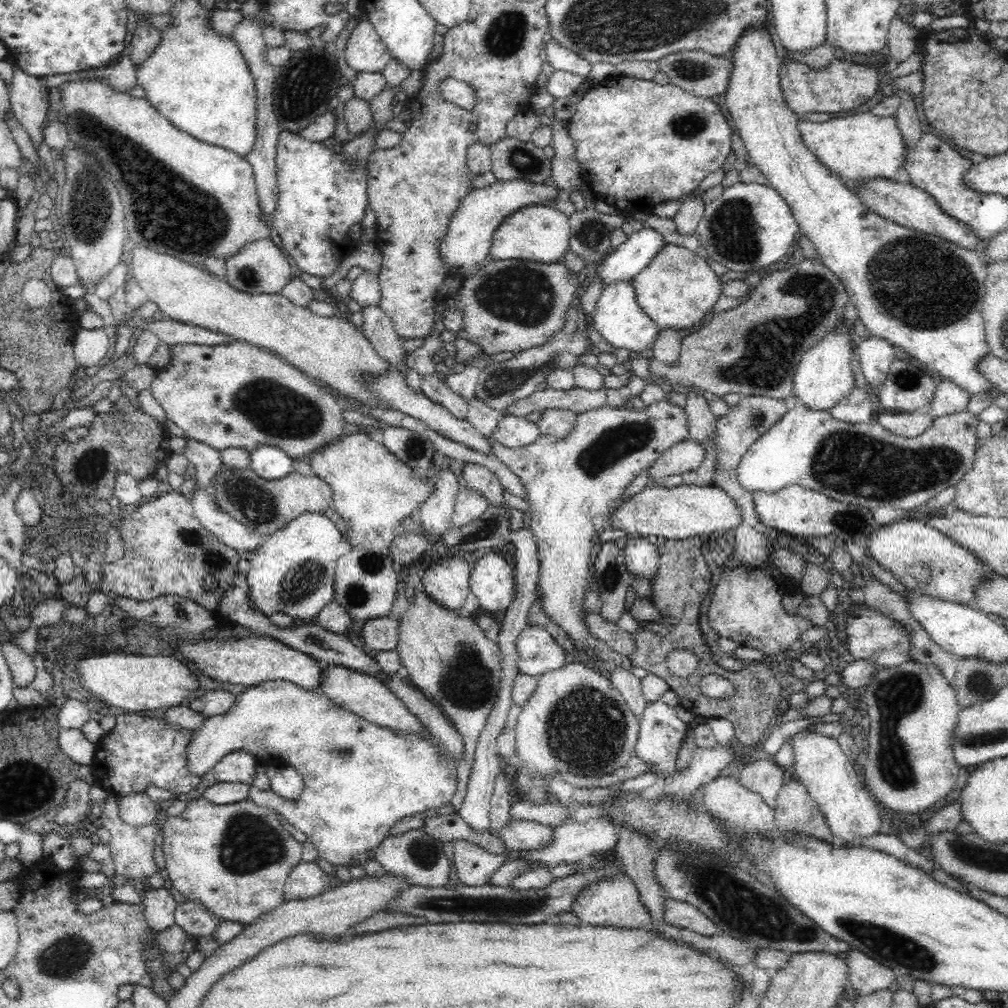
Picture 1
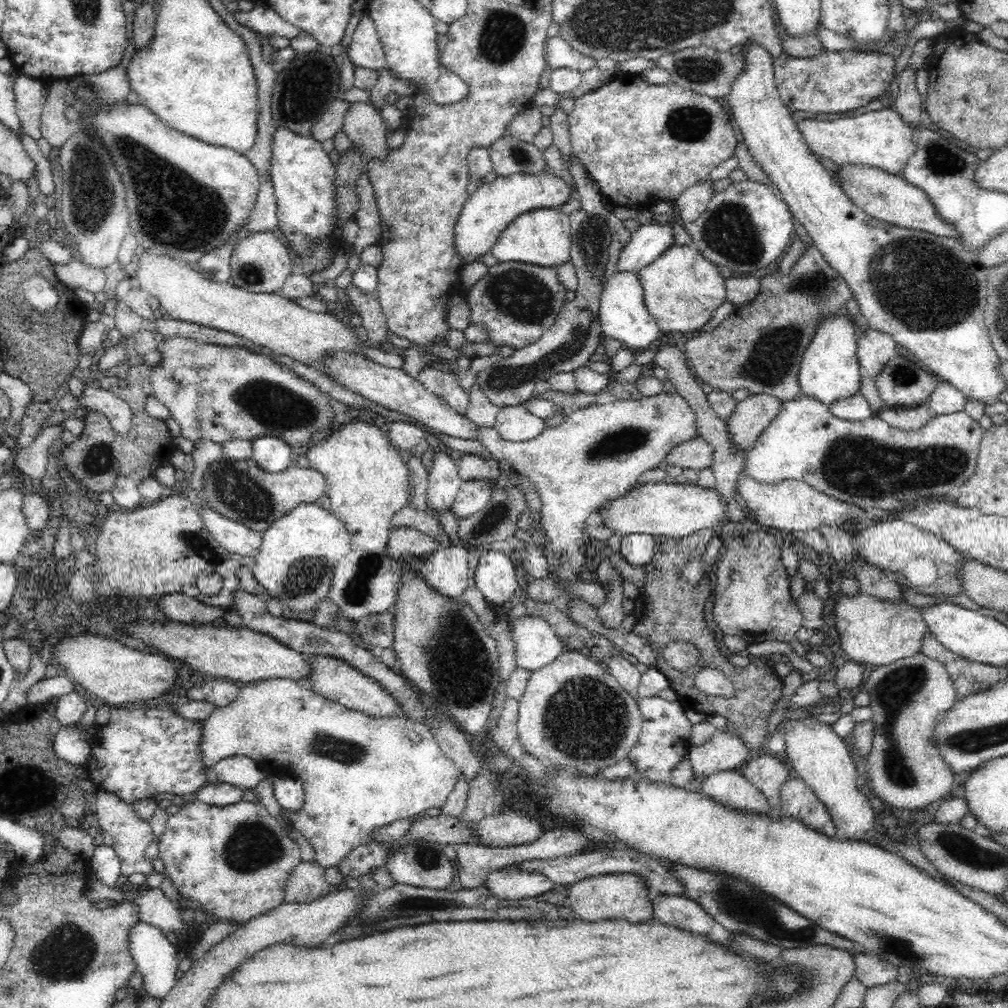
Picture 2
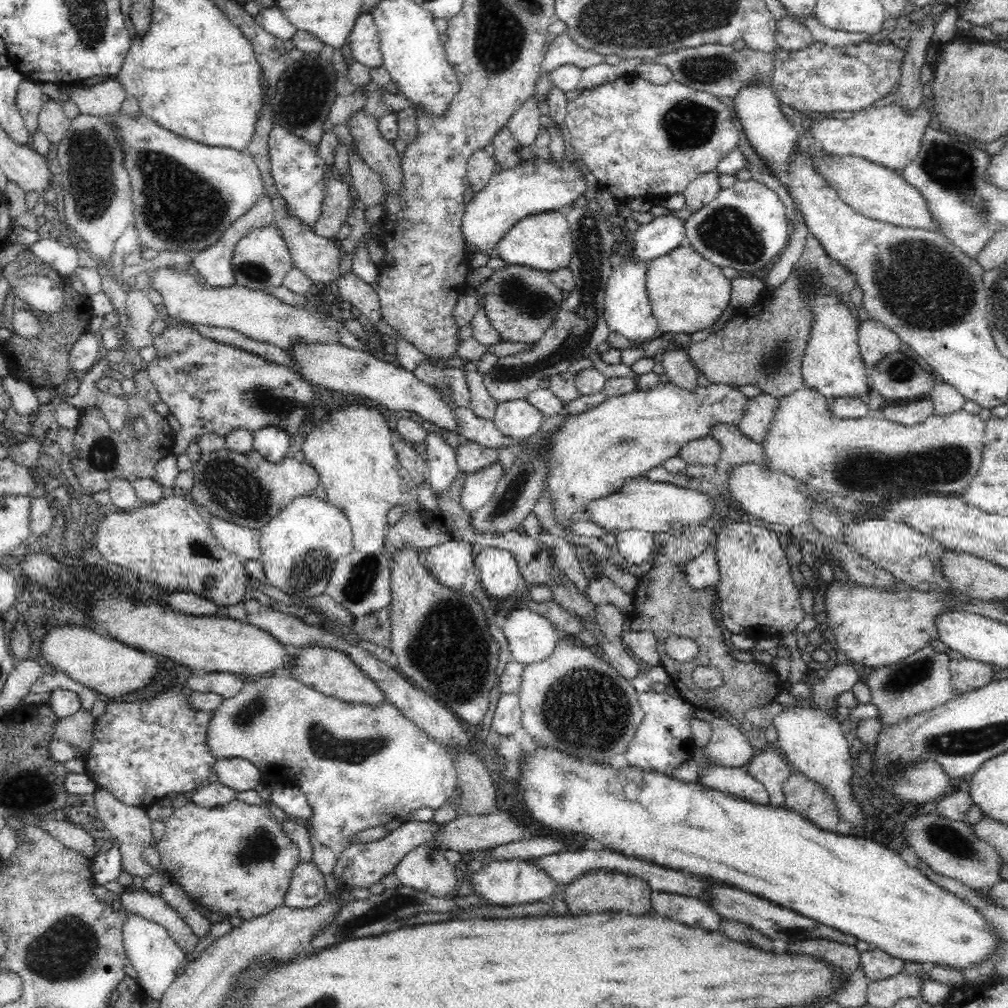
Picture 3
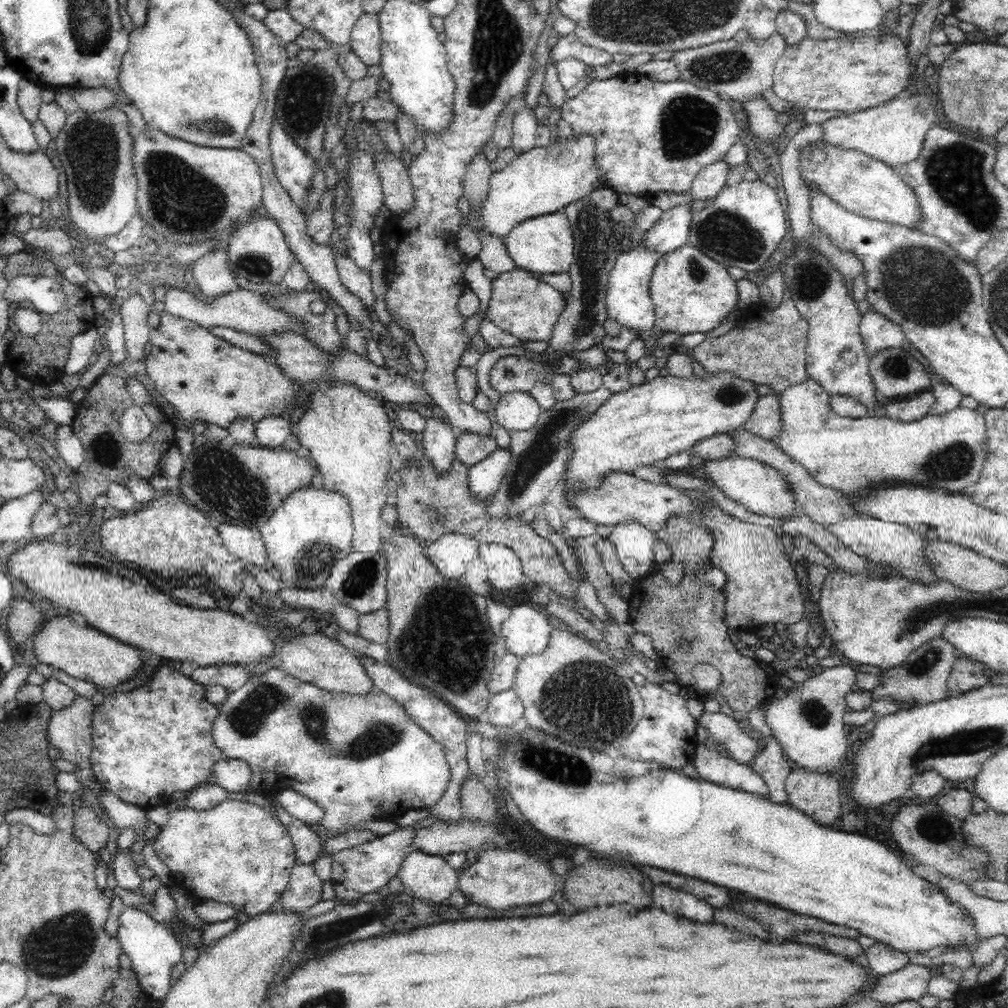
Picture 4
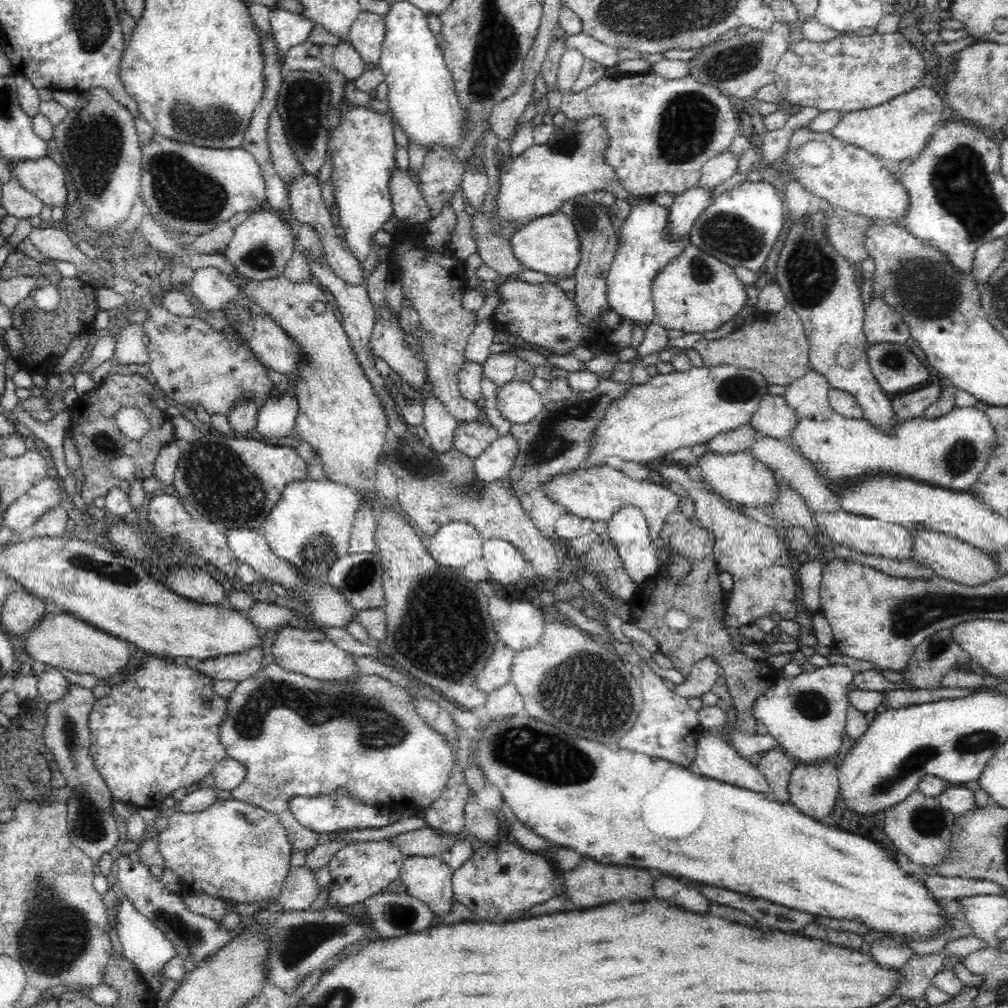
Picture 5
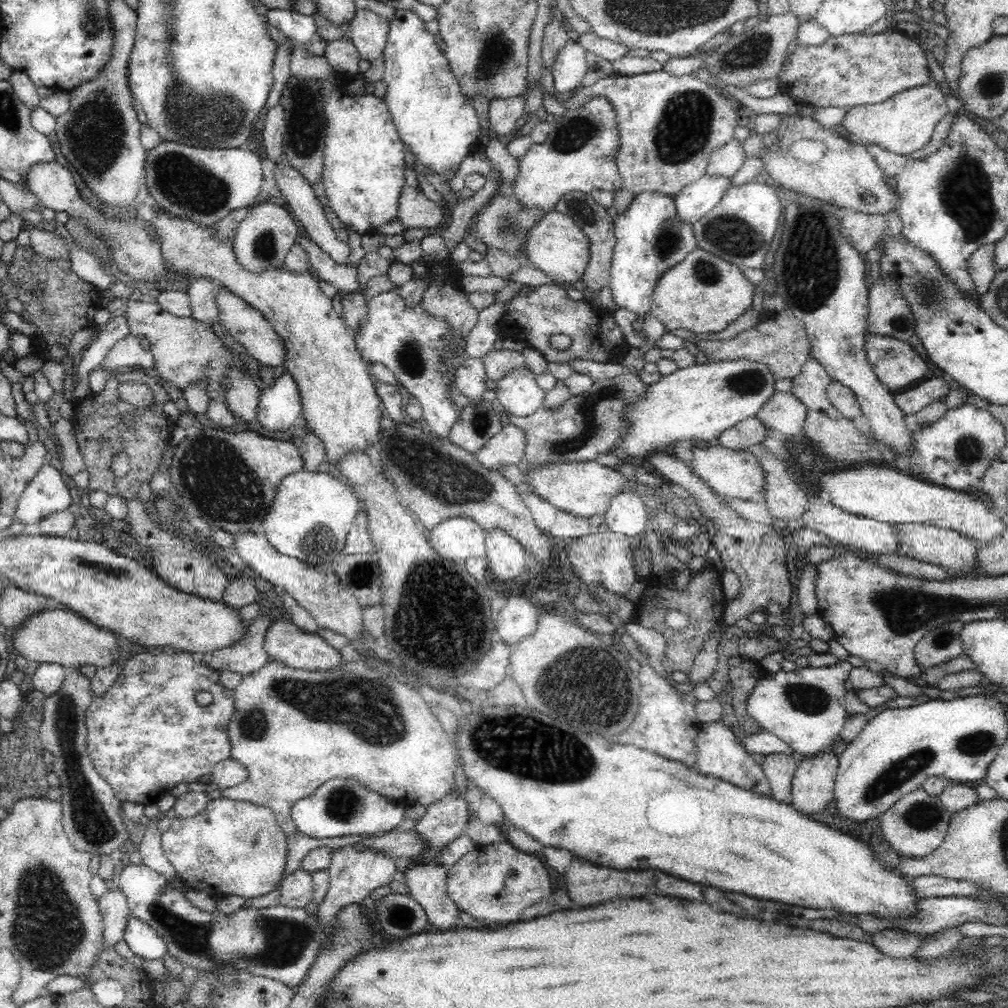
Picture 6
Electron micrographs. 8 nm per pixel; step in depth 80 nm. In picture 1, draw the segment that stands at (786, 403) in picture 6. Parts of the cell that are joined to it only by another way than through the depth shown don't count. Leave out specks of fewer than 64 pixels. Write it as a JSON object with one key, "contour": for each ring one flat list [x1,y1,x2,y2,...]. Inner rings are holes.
{"contour":[[745,396,741,397,733,407,729,407,728,412,724,416,716,417,716,428,714,434,708,438,707,443,712,444,714,448,715,464,714,464,714,482,711,484,716,487,724,489,738,505,738,509,742,511,744,517,744,524,754,528,756,531,760,530,772,540,776,540,776,532,768,530,768,526,764,526,758,513,756,513,756,505,754,505,753,496,748,494,738,483,737,468,742,456,746,451,762,436,768,432,781,418,786,414,788,406,783,400,763,397,763,396]]}

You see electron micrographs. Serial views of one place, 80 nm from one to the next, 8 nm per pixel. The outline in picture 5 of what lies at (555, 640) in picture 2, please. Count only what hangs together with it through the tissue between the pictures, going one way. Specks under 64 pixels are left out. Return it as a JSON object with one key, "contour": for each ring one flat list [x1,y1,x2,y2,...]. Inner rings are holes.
{"contour":[[512,602,510,612,500,622,499,639,514,652,522,652,540,644,544,632,542,606,530,602]]}

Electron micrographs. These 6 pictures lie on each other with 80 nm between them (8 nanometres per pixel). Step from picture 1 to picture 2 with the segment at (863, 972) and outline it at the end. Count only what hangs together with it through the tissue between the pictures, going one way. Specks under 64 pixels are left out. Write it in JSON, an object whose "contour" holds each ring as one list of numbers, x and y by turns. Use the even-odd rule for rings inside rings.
{"contour":[[863,950,852,952,854,957,854,978,866,989,878,988,894,981,900,968,886,963,875,954,866,953]]}

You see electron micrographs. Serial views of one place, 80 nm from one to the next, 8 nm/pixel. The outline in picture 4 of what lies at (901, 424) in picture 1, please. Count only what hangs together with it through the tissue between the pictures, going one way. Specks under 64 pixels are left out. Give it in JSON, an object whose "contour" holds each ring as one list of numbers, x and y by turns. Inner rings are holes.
{"contour":[[928,390,912,397,887,401,884,407,886,417,911,423,928,415,933,404,934,395]]}

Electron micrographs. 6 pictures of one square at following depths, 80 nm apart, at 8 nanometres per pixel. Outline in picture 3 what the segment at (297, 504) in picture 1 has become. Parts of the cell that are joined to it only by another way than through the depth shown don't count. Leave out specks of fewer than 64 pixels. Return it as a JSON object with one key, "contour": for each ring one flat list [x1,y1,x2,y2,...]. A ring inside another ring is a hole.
{"contour":[[224,448,202,455,191,469,194,486,188,492,189,499,205,506,213,516,252,530,264,528,296,497,314,495,320,484,318,471,310,463,300,463,290,455,274,465,254,450,245,455]]}

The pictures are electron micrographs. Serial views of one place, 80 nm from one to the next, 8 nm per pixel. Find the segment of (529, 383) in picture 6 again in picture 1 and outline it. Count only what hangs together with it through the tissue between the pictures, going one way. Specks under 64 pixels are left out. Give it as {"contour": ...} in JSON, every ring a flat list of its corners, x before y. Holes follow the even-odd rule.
{"contour":[[504,415,499,418,492,436,502,447,508,449,524,448,532,444,538,436,538,425,525,417]]}

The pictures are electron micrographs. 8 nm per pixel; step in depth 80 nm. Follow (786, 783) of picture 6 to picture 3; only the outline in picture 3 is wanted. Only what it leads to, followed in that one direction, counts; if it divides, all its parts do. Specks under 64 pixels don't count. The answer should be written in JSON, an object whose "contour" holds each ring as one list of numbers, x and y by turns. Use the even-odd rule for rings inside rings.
{"contour":[[773,724,766,726,765,737,770,747,764,753,750,759,746,771,750,777,762,784,769,795,769,805,782,807,784,805,783,784,793,773,790,764,784,759,781,750,774,747,777,741,777,730]]}

